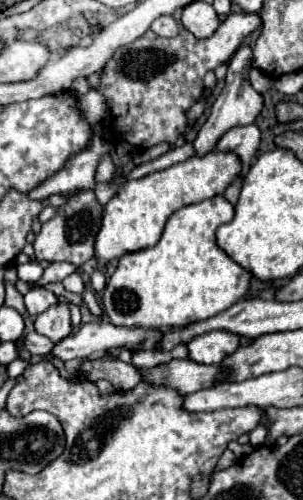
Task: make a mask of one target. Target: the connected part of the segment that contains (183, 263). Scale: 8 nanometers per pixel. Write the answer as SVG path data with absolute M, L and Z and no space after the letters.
M223 195L177 209L169 217L163 237L155 247L125 253L119 259L103 291L109 321L123 327L185 327L209 319L241 301L249 291L253 275L219 249L215 241L217 227L231 219L233 205Z

